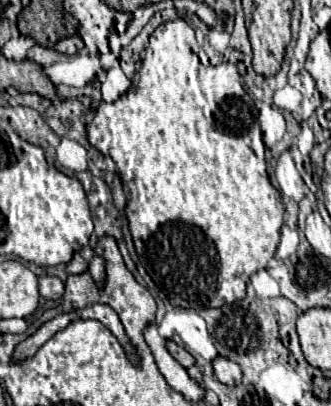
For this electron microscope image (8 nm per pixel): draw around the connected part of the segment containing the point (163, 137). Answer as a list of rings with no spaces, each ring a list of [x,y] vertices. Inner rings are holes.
[[[183,18],[165,22],[159,28],[155,28],[155,32],[151,34],[151,40],[149,40],[147,54],[141,61],[141,70],[133,78],[131,90],[127,94],[123,94],[119,100],[115,100],[113,104],[101,102],[95,112],[93,122],[87,126],[87,138],[91,142],[91,146],[95,146],[103,156],[109,154],[113,158],[123,184],[127,184],[127,188],[131,192],[131,200],[127,204],[127,220],[129,220],[129,230],[134,246],[139,254],[139,262],[145,266],[147,274],[165,292],[165,296],[169,298],[169,302],[173,306],[193,308],[193,310],[219,308],[223,304],[231,304],[235,300],[245,298],[245,286],[247,286],[249,276],[259,268],[267,268],[269,260],[275,256],[275,250],[279,244],[279,230],[283,226],[283,214],[285,214],[281,194],[269,182],[269,176],[267,176],[265,144],[261,140],[261,128],[259,128],[259,120],[257,120],[259,112],[257,112],[253,100],[245,94],[237,68],[229,62],[205,68],[199,62],[197,52],[199,52],[199,46],[195,42],[195,32]]]

